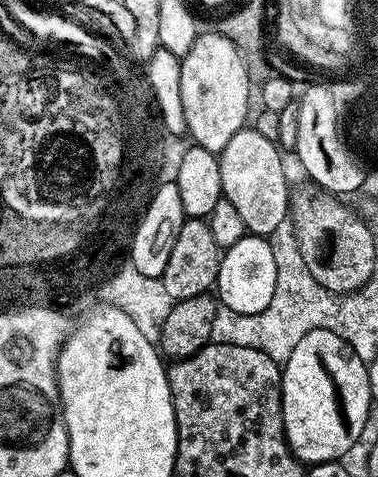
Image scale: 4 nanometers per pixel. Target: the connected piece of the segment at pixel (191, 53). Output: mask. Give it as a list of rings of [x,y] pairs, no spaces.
[[[220,30],[202,31],[195,38],[195,46],[180,57],[179,90],[183,98],[185,131],[196,147],[221,153],[250,119],[249,88],[251,81],[243,66],[239,50]]]

